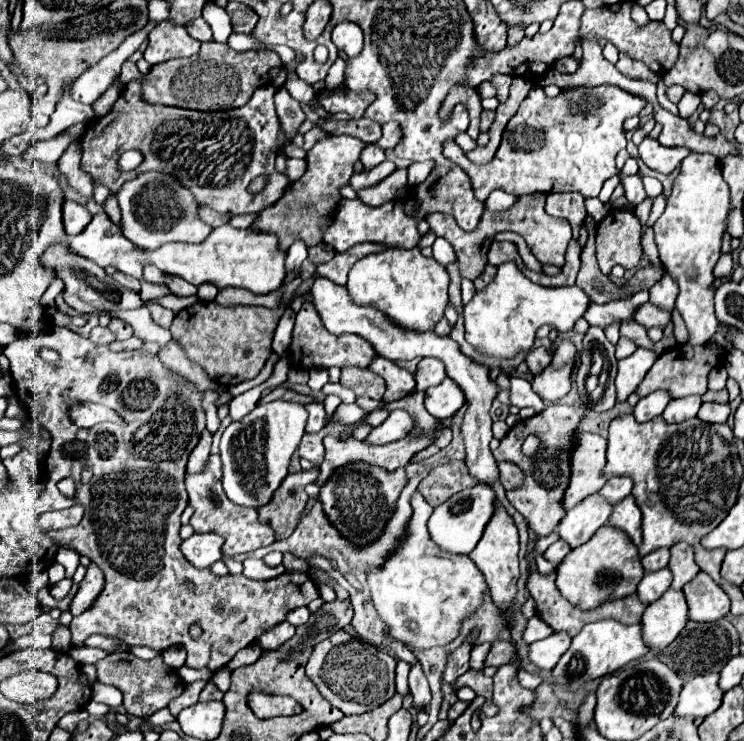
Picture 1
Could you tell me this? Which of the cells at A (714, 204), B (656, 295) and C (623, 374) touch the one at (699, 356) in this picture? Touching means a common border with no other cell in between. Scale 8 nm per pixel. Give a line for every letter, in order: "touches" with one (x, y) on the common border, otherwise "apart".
A: touches (696, 345)
B: apart
C: touches (645, 373)

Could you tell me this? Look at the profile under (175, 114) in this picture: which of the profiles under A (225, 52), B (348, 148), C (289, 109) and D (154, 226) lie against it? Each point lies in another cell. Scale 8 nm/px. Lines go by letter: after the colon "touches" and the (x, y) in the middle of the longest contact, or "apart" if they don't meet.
A: touches (190, 108)
B: touches (276, 200)
C: touches (275, 107)
D: touches (167, 174)

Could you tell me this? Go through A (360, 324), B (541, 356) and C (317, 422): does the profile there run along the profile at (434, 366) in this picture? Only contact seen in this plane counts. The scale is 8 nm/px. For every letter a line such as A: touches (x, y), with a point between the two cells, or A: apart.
A: touches (440, 361)
B: apart
C: apart

